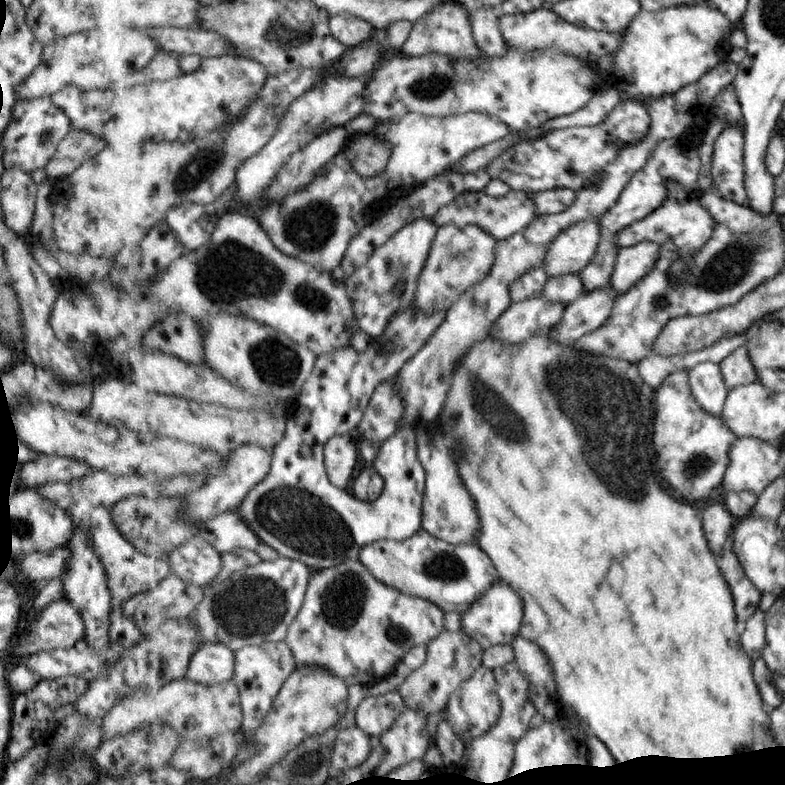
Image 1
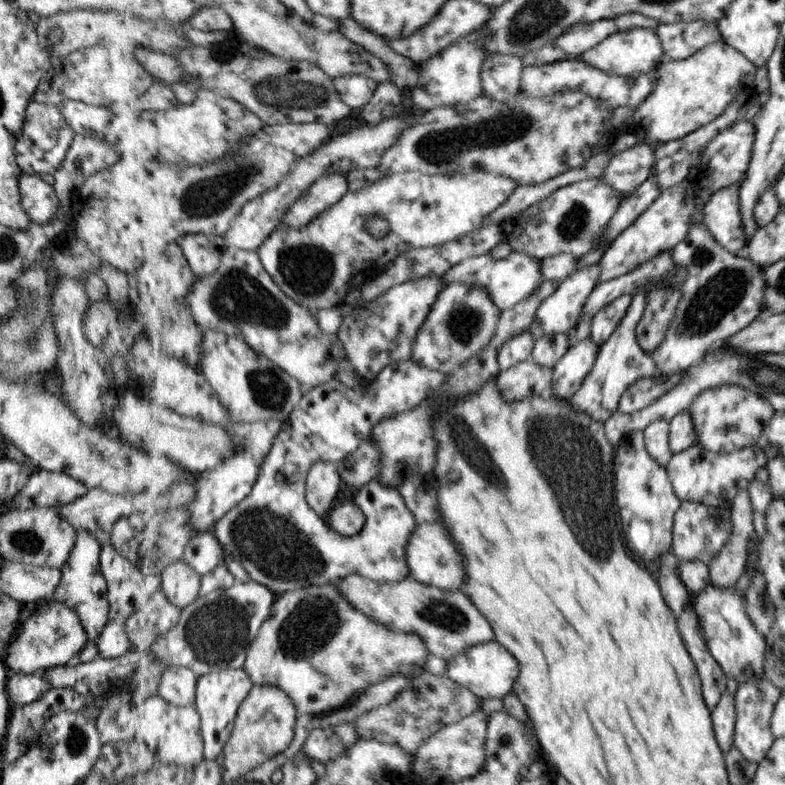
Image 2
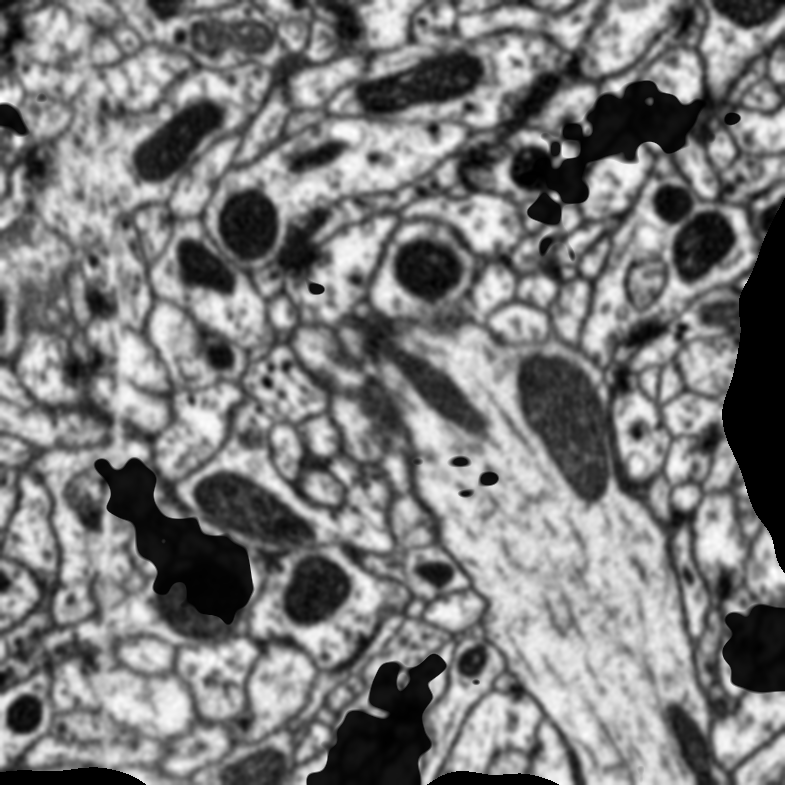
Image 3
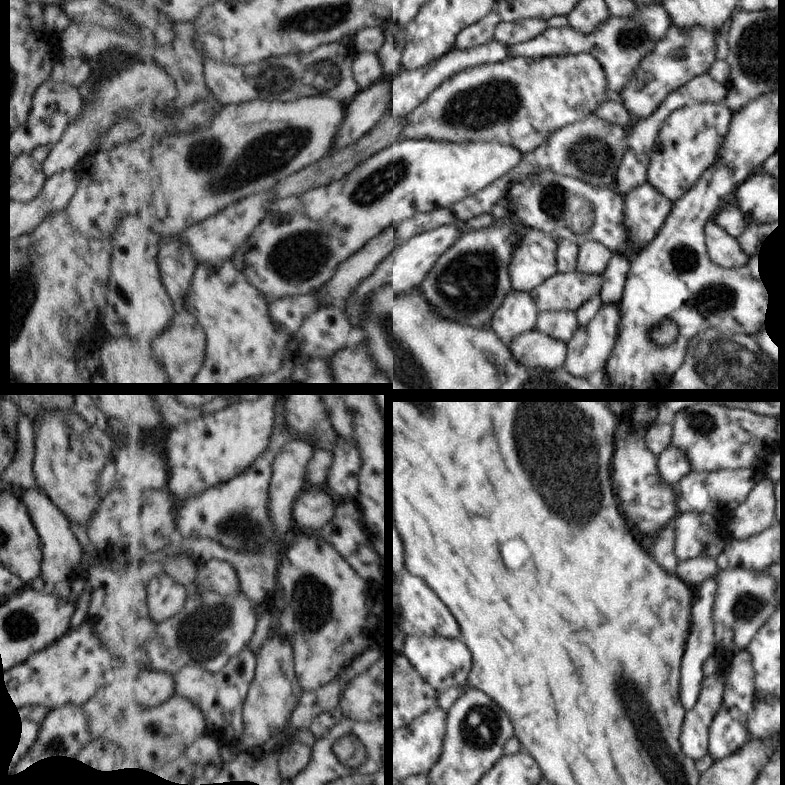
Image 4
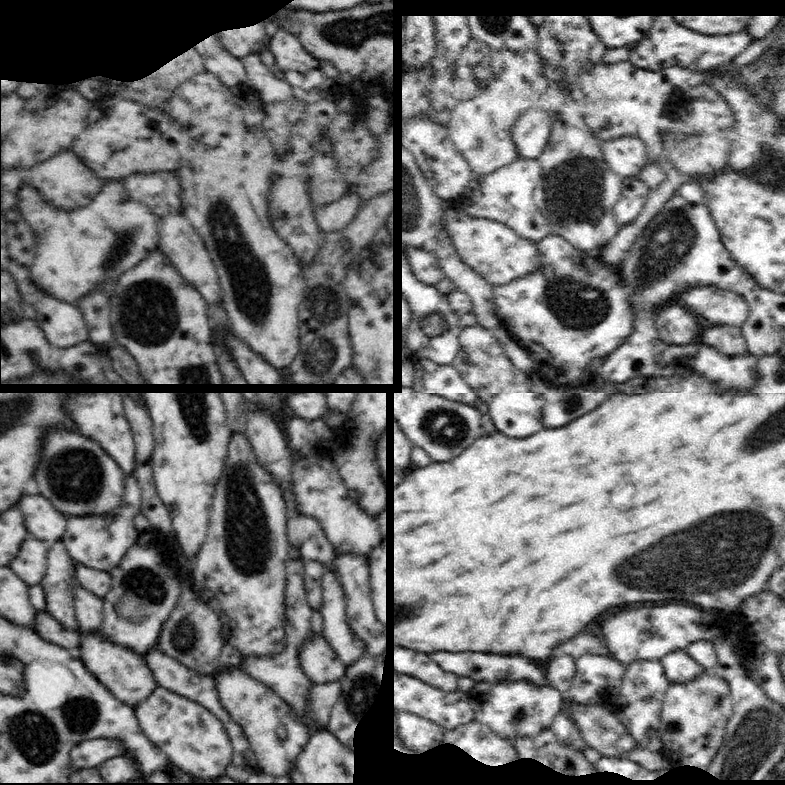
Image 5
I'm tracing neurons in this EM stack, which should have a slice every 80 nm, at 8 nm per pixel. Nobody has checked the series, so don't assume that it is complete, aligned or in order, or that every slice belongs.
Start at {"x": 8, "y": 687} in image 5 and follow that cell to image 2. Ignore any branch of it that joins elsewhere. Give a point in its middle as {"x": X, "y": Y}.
{"x": 665, "y": 282}

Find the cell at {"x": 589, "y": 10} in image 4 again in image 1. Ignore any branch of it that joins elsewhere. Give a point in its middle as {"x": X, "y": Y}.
{"x": 608, "y": 8}

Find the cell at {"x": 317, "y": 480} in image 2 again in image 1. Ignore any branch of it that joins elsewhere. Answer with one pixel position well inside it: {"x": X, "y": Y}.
{"x": 341, "y": 456}

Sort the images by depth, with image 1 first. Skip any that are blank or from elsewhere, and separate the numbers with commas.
1, 2, 3, 5, 4

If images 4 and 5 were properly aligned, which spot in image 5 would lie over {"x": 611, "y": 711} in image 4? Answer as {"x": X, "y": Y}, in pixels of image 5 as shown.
{"x": 440, "y": 569}

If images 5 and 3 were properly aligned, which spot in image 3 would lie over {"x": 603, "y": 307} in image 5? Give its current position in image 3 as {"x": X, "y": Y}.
{"x": 314, "y": 559}

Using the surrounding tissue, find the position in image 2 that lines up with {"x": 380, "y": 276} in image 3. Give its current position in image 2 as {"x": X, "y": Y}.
{"x": 427, "y": 325}

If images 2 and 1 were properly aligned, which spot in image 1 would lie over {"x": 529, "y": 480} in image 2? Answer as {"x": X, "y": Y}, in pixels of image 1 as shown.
{"x": 540, "y": 414}

